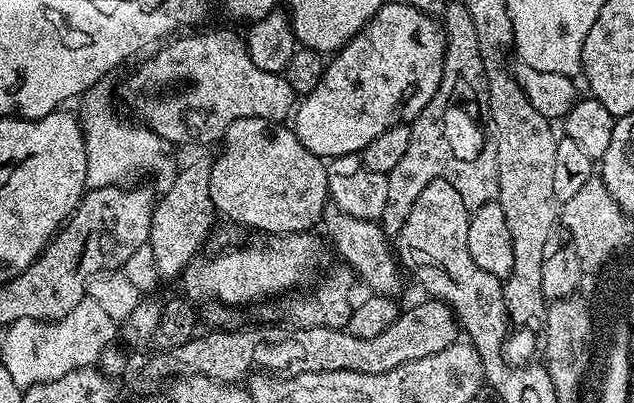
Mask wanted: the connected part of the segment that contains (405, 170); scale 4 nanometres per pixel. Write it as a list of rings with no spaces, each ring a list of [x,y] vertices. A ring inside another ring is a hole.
[[[445,122],[443,128],[445,128],[443,136],[445,136],[449,154],[431,154],[431,150],[429,150],[431,146],[421,146],[419,142],[415,142],[415,146],[409,144],[405,156],[398,161],[397,166],[387,175],[389,200],[385,200],[385,212],[381,219],[381,225],[384,233],[388,236],[399,235],[406,218],[411,212],[411,208],[413,208],[413,204],[415,204],[415,200],[419,198],[419,194],[425,190],[427,185],[436,179],[441,178],[451,183],[457,192],[461,194],[463,204],[471,212],[474,212],[477,207],[483,207],[487,202],[498,199],[500,180],[497,175],[497,158],[494,149],[487,148],[486,141],[483,140],[475,154],[457,154],[455,148],[451,146],[449,138],[447,138],[447,122]],[[411,150],[415,150],[415,154],[411,154]]]

